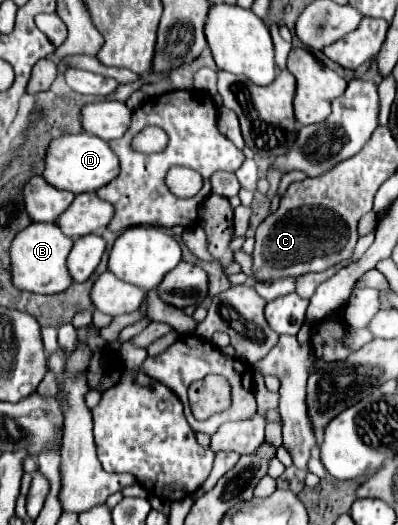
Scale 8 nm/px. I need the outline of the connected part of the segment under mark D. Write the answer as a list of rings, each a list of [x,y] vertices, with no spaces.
[[[80,133],[72,137],[60,137],[60,141],[52,141],[52,149],[46,151],[46,167],[42,175],[56,189],[66,189],[78,195],[84,191],[98,191],[100,187],[116,179],[118,173],[120,161],[110,145],[90,133]]]

